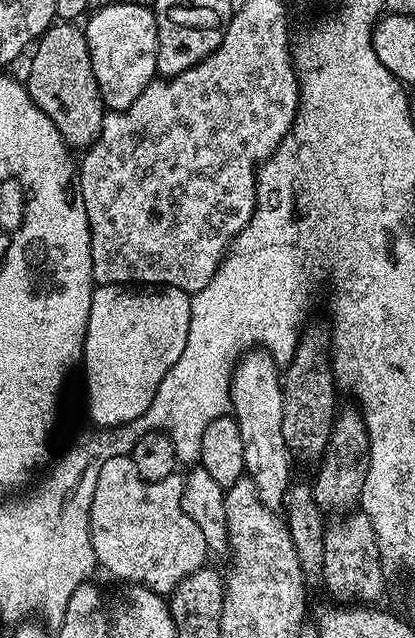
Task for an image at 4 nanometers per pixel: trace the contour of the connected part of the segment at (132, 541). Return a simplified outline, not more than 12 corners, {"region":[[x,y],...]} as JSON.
{"region":[[101,465],[96,564],[164,597],[208,562],[185,479]]}

